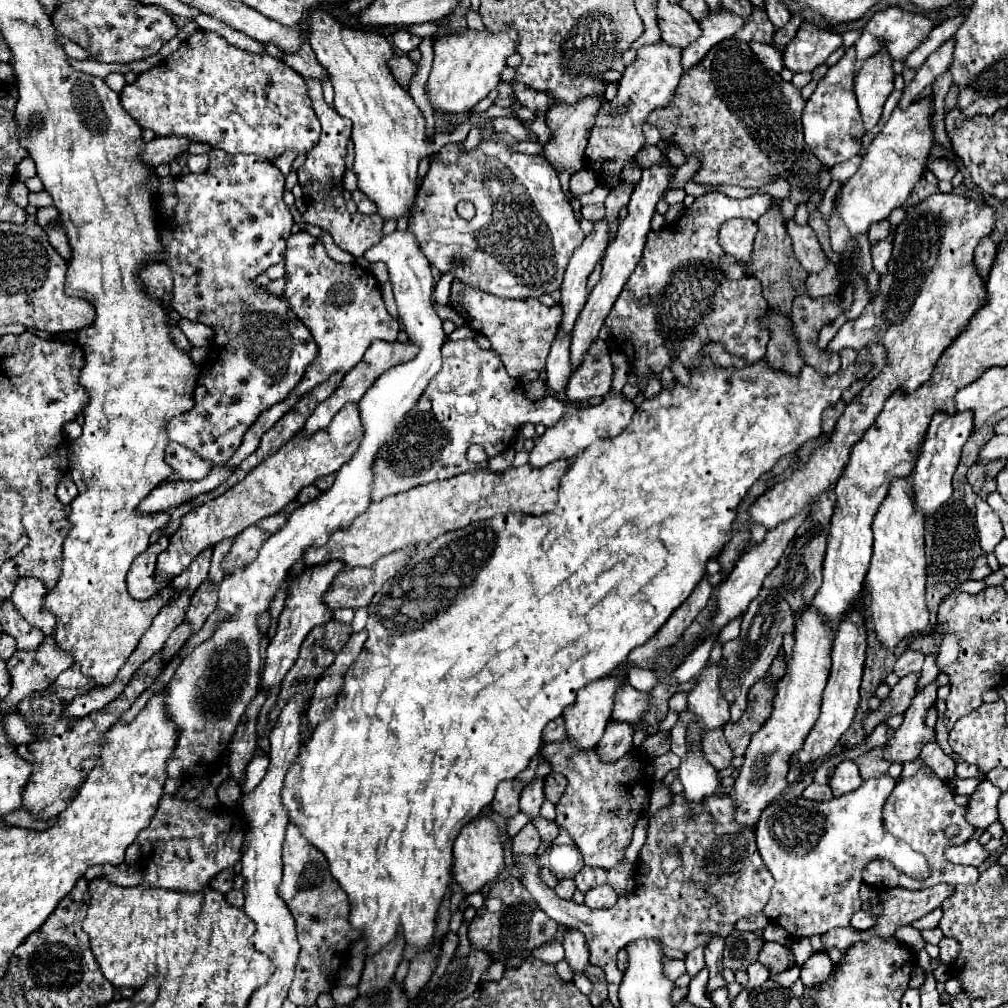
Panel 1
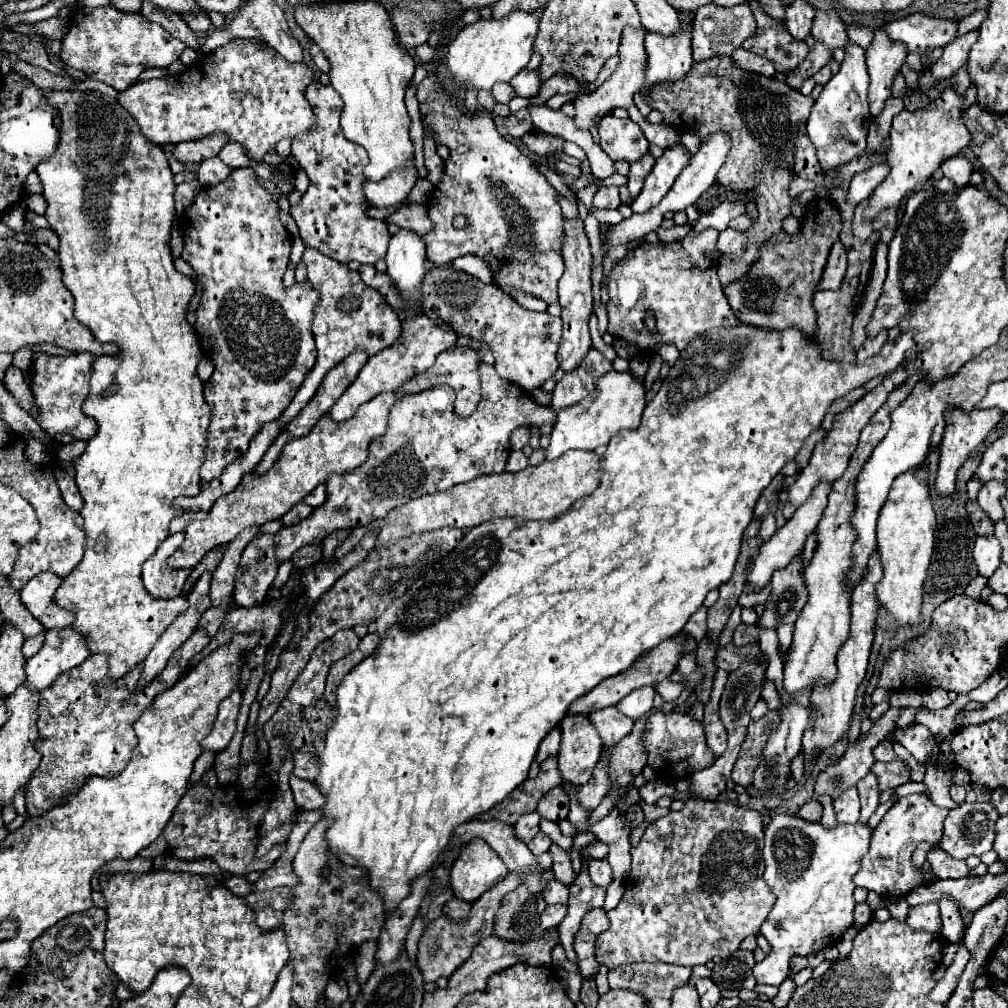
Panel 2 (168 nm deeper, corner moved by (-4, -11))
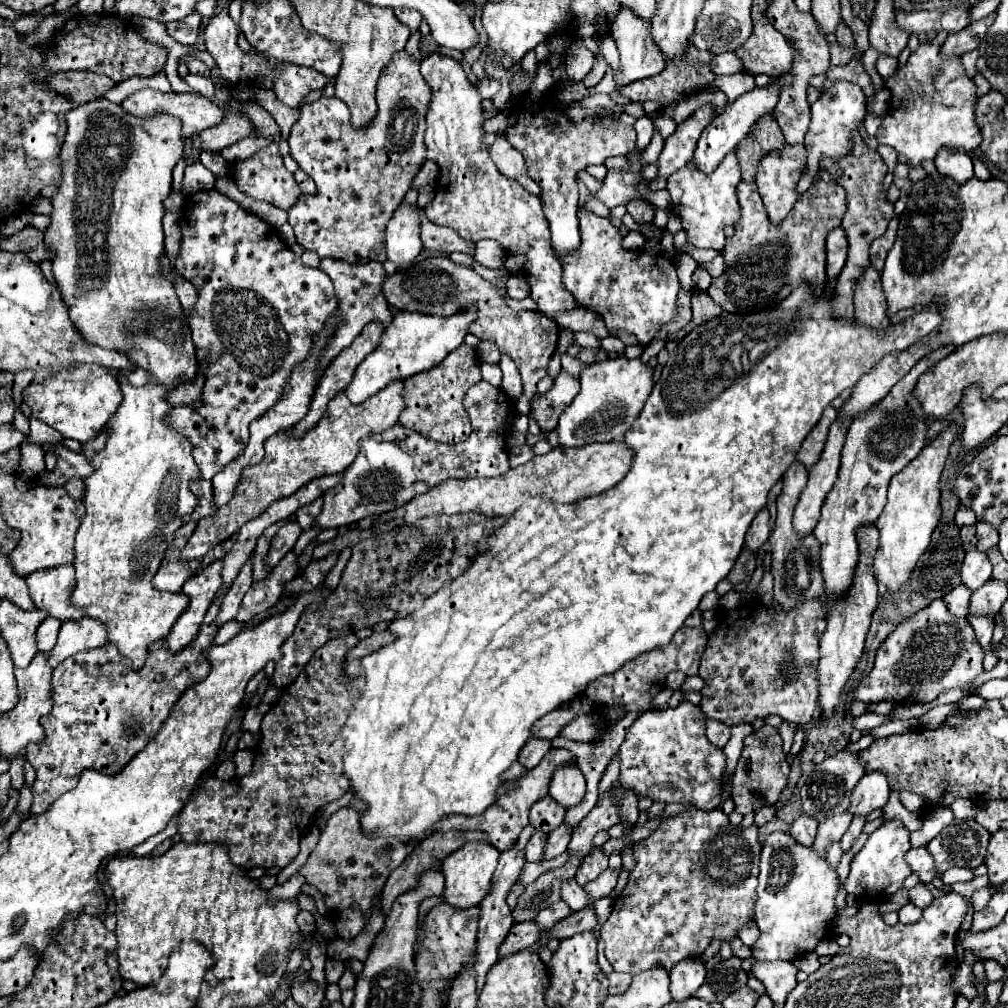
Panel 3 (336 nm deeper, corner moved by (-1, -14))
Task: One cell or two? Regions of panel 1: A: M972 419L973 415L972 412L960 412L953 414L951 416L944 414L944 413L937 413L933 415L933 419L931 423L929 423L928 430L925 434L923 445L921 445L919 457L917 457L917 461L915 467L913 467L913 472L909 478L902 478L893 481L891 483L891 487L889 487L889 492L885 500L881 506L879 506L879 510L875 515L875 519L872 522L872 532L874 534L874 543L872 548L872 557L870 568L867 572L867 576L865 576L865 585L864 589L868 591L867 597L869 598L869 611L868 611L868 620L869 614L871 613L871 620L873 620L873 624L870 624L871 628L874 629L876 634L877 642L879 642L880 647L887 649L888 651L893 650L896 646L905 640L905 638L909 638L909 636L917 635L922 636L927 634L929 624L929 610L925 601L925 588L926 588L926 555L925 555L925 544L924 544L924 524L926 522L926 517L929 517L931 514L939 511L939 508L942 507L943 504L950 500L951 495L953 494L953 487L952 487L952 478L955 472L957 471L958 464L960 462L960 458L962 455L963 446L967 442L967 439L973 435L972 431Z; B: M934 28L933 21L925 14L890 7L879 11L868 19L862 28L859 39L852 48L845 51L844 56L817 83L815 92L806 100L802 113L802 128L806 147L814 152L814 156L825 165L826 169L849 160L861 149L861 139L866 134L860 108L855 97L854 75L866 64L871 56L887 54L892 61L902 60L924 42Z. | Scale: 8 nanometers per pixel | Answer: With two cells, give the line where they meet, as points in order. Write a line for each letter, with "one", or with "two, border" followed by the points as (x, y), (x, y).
A: two, border (909, 478), (913, 503), (926, 516)
B: two, border (852, 46), (855, 53), (854, 74)

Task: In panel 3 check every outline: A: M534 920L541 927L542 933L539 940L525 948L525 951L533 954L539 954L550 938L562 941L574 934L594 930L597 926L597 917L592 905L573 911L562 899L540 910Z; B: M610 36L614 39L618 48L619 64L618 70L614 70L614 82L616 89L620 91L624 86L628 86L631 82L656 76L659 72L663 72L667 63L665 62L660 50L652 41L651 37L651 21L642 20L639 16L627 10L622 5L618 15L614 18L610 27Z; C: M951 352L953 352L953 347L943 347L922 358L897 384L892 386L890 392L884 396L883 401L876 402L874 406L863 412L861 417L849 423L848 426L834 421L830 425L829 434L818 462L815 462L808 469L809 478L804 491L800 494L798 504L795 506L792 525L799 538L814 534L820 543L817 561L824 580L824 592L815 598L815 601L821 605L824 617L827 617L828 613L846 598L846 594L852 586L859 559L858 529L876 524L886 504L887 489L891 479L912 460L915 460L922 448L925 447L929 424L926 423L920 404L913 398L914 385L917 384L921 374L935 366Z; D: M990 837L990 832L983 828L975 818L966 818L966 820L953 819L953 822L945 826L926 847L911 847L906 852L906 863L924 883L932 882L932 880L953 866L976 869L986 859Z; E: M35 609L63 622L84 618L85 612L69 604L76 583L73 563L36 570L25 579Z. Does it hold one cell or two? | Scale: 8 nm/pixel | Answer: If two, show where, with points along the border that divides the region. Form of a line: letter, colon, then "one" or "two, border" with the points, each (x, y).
A: two, border (572, 910), (557, 922), (542, 933)
B: one
C: two, border (847, 426), (841, 447), (837, 476), (823, 499), (820, 517), (811, 531), (812, 533)
D: two, border (926, 847), (934, 859), (935, 868), (939, 874)
E: one

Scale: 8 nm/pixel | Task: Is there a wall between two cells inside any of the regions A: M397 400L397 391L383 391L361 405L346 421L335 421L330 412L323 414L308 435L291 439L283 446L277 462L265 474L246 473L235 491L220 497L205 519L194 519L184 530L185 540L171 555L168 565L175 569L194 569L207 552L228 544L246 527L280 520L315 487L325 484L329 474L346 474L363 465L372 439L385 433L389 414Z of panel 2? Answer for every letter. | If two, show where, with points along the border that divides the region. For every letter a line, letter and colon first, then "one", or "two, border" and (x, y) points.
A: one

